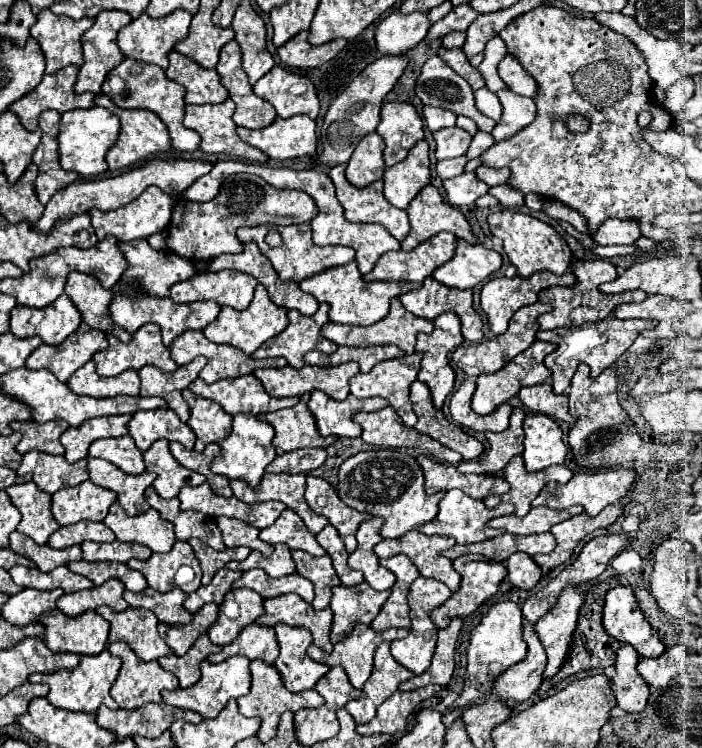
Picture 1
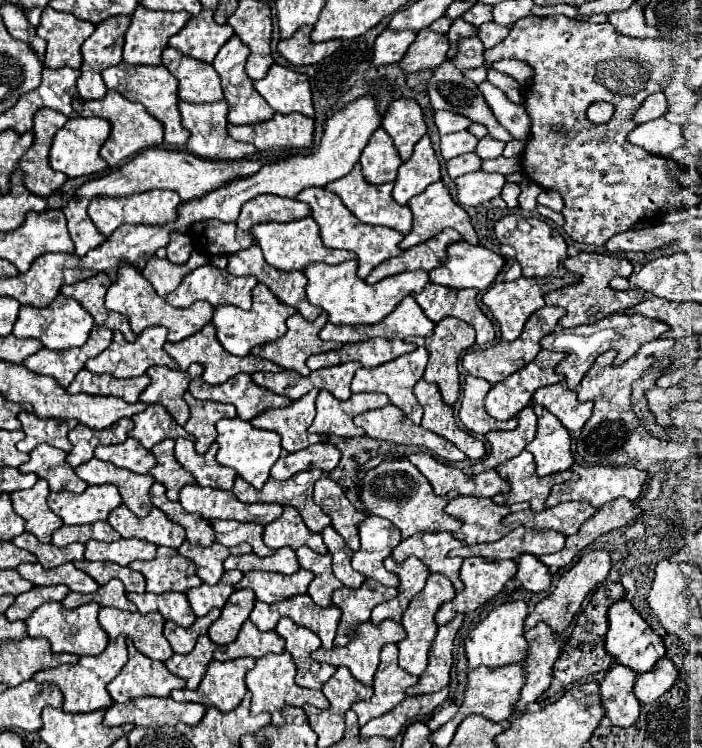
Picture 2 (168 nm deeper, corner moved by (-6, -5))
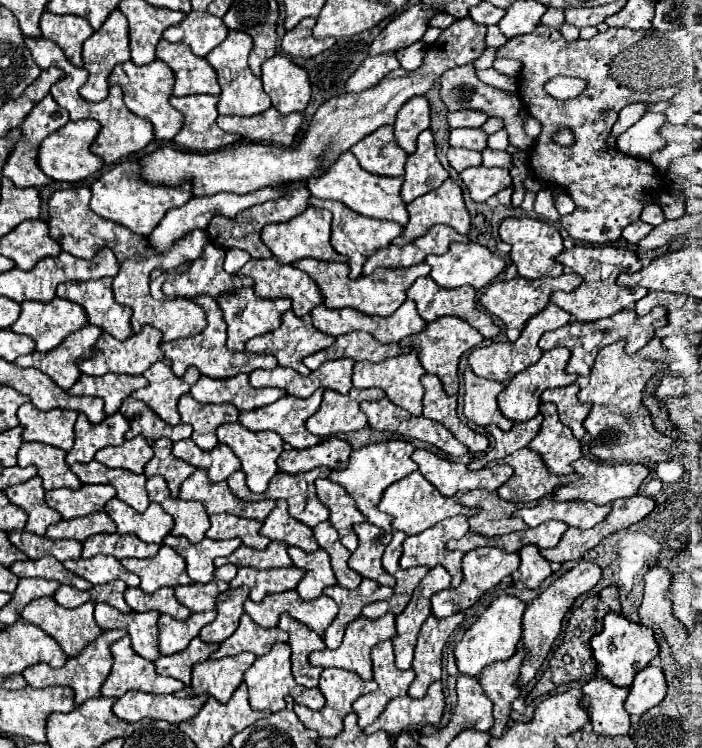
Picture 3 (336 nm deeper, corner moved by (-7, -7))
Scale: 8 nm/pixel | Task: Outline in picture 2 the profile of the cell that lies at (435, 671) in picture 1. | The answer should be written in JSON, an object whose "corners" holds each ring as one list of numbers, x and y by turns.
{"corners":[[457,614,453,620,437,628,437,636,431,644,429,652,429,664,425,672,419,676,419,682,411,688,407,688,407,696,417,696,417,694,431,694,437,692,445,686,449,686,449,672,453,666,453,638,457,630,461,628,463,614]]}

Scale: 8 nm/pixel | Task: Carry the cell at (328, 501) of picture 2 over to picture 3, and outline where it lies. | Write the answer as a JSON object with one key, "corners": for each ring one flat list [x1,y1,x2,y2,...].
{"corners":[[328,478,316,480,316,494,318,500,330,510,330,524,338,530,342,544,352,552,358,546,358,536,352,526,356,522,364,522,366,518,358,512,348,492,344,492,338,484,332,484]]}

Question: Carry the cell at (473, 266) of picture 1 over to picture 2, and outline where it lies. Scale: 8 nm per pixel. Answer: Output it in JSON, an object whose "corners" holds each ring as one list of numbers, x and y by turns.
{"corners":[[459,240,447,248,447,260,429,272,433,284,453,286,453,284,477,284,475,290,485,290,499,270,503,268,503,256]]}

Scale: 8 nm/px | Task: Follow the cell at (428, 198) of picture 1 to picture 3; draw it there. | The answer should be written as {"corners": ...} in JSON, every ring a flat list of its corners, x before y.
{"corners":[[448,178,440,188,416,198,408,206,410,220,404,226,402,236,394,240,396,246,404,246,428,232,436,224,448,224,460,234,470,232,470,214,462,200,460,186]]}

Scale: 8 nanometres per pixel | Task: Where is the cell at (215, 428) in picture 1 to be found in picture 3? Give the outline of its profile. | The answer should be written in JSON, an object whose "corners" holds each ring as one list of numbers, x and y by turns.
{"corners":[[184,394,180,398,178,412,182,416,182,422,194,428,192,440,204,452,212,450,218,444,216,428,224,422,236,422,240,416,234,404,200,404,190,394]]}

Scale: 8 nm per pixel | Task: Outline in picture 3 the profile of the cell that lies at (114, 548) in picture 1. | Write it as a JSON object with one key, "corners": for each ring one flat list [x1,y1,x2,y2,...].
{"corners":[[94,534,84,542,82,558,92,558,98,554,108,554,118,560,128,556,124,554,154,554,158,552,158,544,146,544,134,534]]}

